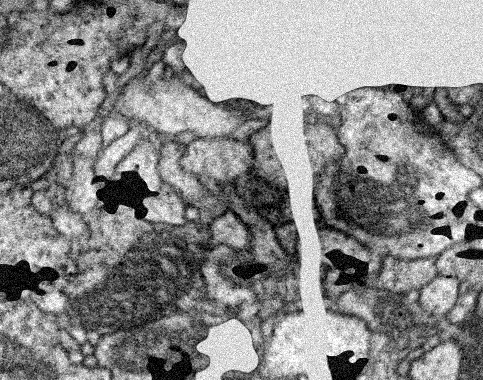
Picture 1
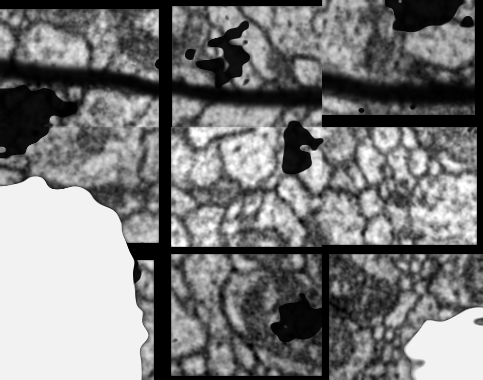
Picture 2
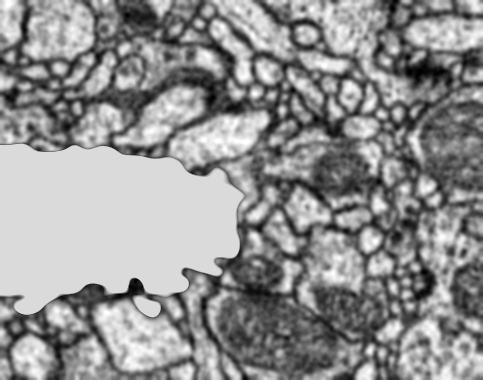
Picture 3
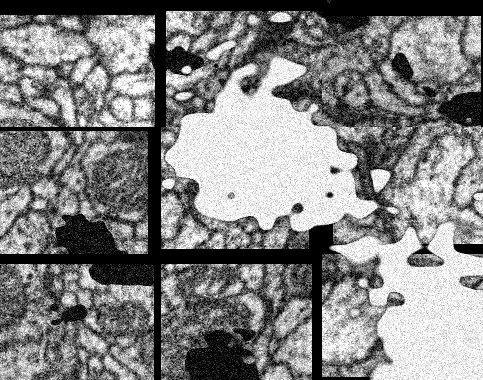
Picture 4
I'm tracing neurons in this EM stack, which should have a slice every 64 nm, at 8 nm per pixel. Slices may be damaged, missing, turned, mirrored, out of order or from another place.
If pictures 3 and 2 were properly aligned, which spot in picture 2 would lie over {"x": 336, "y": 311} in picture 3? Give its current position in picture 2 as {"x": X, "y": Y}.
{"x": 346, "y": 294}

